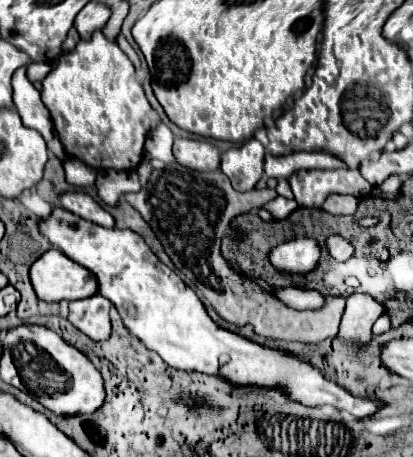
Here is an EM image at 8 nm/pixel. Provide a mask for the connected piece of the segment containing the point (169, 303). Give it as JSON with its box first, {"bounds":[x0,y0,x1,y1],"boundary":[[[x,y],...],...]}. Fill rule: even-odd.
{"bounds":[40,208,384,420],"boundary":[[[54,208],[50,218],[42,220],[40,232],[70,260],[82,264],[98,278],[100,294],[116,306],[126,328],[138,336],[148,350],[154,350],[168,366],[218,376],[240,388],[258,386],[282,390],[290,396],[290,400],[308,408],[334,406],[336,410],[348,412],[358,420],[374,416],[384,406],[380,400],[356,396],[344,386],[328,380],[320,368],[292,352],[266,348],[240,334],[220,328],[210,318],[196,292],[174,270],[160,262],[144,238],[132,230],[98,228],[80,216],[64,212],[64,208]]]}

